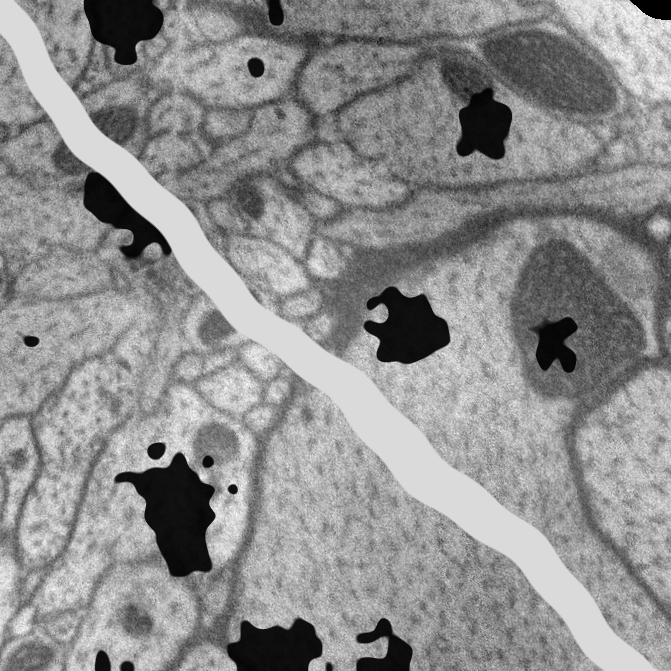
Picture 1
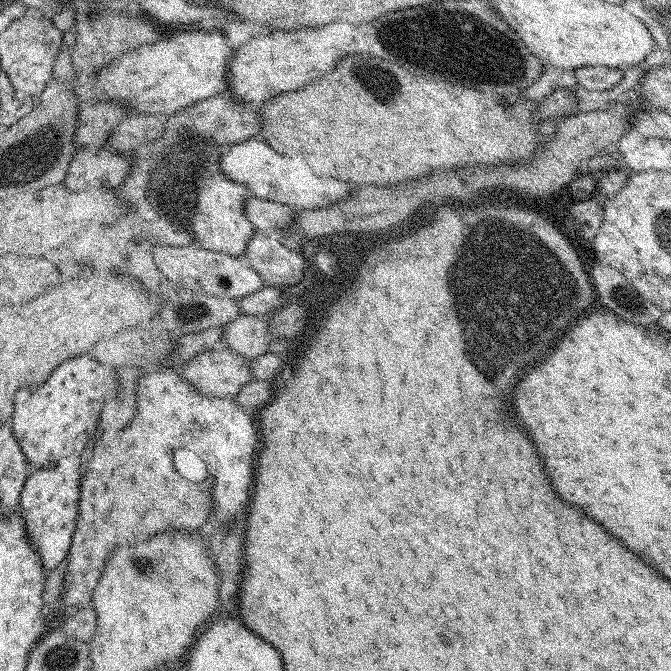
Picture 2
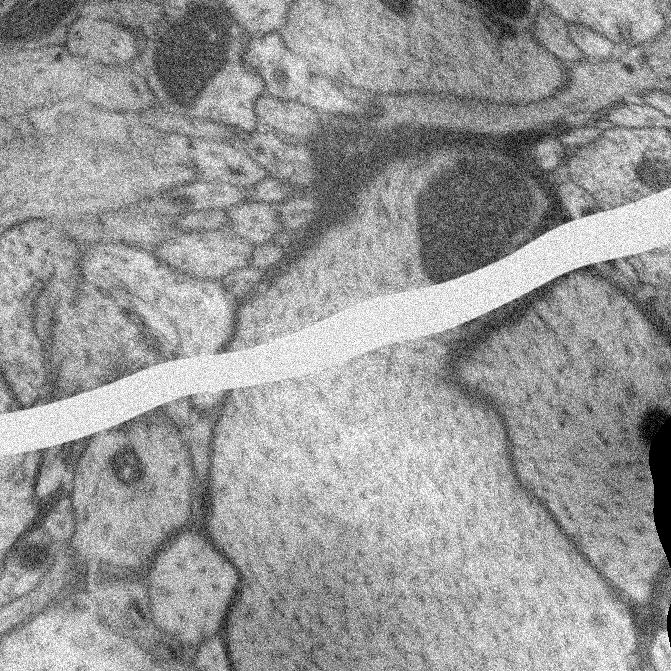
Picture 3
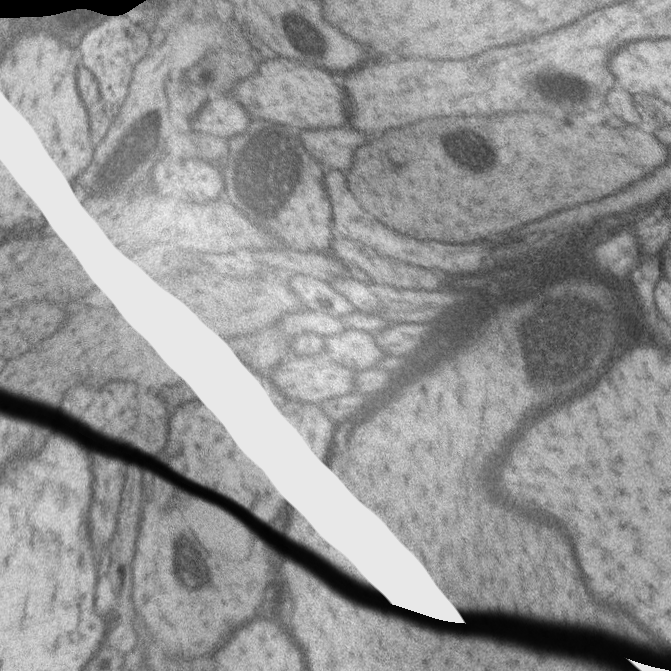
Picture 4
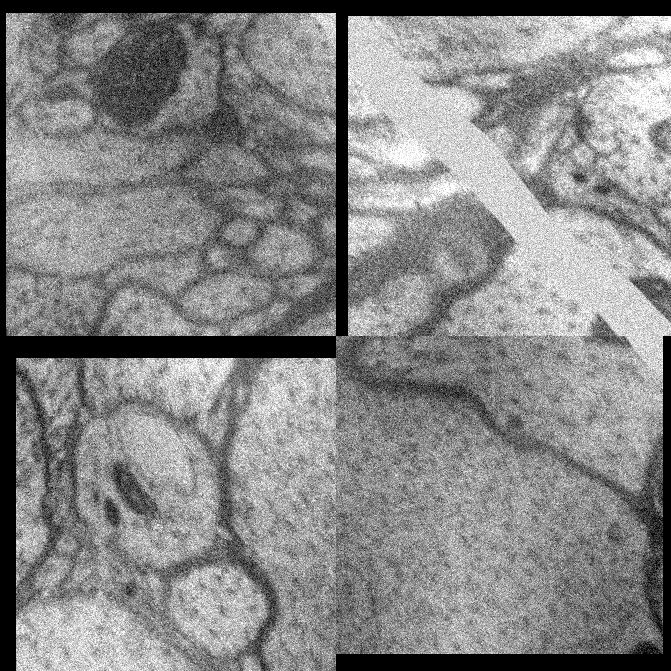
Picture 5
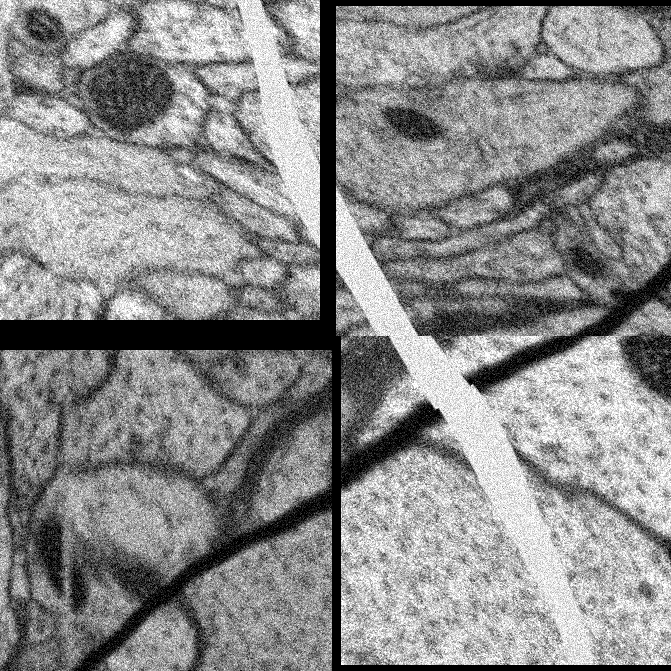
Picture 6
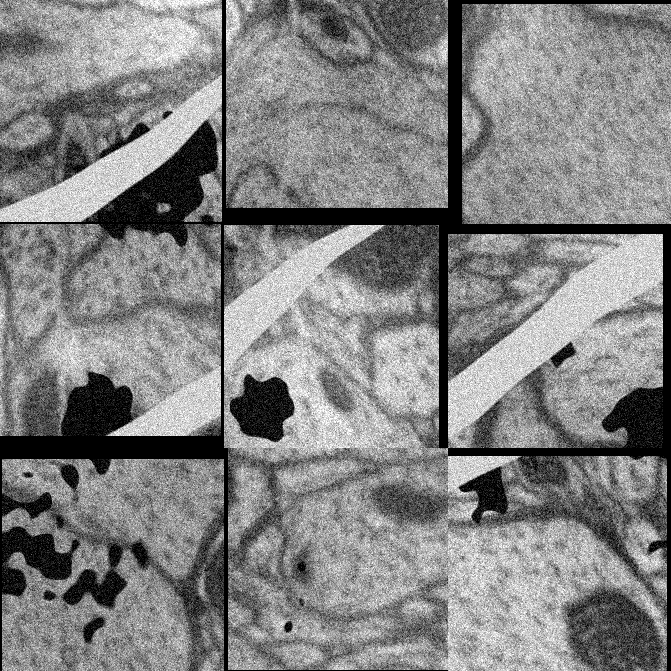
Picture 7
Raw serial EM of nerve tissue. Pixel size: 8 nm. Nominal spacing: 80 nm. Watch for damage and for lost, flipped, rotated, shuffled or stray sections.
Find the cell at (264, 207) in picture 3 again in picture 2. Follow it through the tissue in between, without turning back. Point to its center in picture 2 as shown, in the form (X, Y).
(250, 336)

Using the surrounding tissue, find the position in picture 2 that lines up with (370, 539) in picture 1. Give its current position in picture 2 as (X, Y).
(368, 502)

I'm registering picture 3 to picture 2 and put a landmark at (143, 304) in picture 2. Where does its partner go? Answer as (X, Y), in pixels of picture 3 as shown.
(108, 184)

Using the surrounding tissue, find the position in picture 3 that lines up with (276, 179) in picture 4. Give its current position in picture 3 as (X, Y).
(208, 46)

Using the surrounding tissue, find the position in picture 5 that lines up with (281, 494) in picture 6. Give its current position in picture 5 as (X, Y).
(280, 418)

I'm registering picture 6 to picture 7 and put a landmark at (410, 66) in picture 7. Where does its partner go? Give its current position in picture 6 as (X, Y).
(145, 130)

